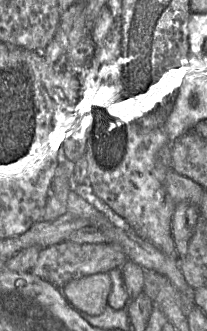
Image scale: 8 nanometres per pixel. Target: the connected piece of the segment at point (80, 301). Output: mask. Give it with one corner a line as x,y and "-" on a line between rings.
97,271
72,279
58,289
76,311
95,315
103,306
106,288
107,275

